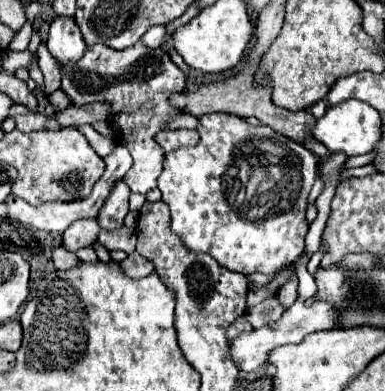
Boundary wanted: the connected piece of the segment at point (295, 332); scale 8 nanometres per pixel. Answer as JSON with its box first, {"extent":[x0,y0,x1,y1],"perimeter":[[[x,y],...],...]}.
{"extent":[229,261,341,371],"perimeter":[[[307,261],[299,263],[297,277],[299,277],[299,295],[297,295],[297,301],[281,315],[281,319],[277,323],[261,327],[261,329],[253,329],[249,333],[239,333],[237,339],[231,341],[229,353],[231,353],[231,357],[233,357],[233,361],[237,363],[239,369],[253,371],[255,367],[259,367],[259,365],[263,365],[267,361],[267,357],[269,357],[269,353],[273,349],[289,345],[289,343],[295,343],[295,341],[303,341],[309,333],[315,333],[315,331],[327,331],[327,329],[339,327],[341,321],[337,321],[337,309],[333,309],[329,303],[315,301],[311,307],[305,305],[305,301],[311,298],[317,291],[314,277],[307,273]]]}

